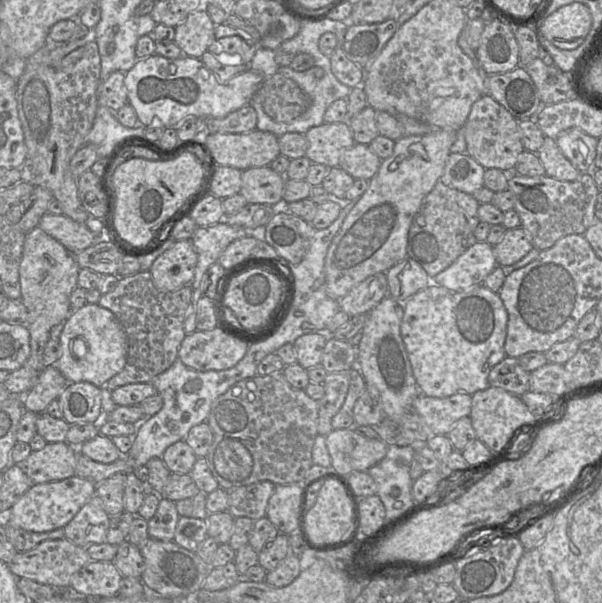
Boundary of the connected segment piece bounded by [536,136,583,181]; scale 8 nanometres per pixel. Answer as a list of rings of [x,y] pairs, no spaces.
[[[545,136],[543,144],[536,154],[541,160],[547,176],[561,181],[575,181],[583,174],[565,157],[555,139]]]

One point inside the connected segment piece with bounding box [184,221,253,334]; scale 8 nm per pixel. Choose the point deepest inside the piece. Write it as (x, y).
(210, 241)

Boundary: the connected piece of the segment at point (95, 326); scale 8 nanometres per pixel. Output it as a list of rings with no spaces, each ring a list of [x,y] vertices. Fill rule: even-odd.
[[[87,303],[71,312],[64,322],[59,344],[61,356],[53,366],[62,373],[67,383],[88,382],[102,388],[108,380],[121,372],[126,364],[126,332],[115,315],[98,304]]]

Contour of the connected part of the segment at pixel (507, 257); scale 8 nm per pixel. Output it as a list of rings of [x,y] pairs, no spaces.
[[[522,227],[506,230],[493,253],[500,267],[510,266],[521,260],[534,248],[531,237]]]

